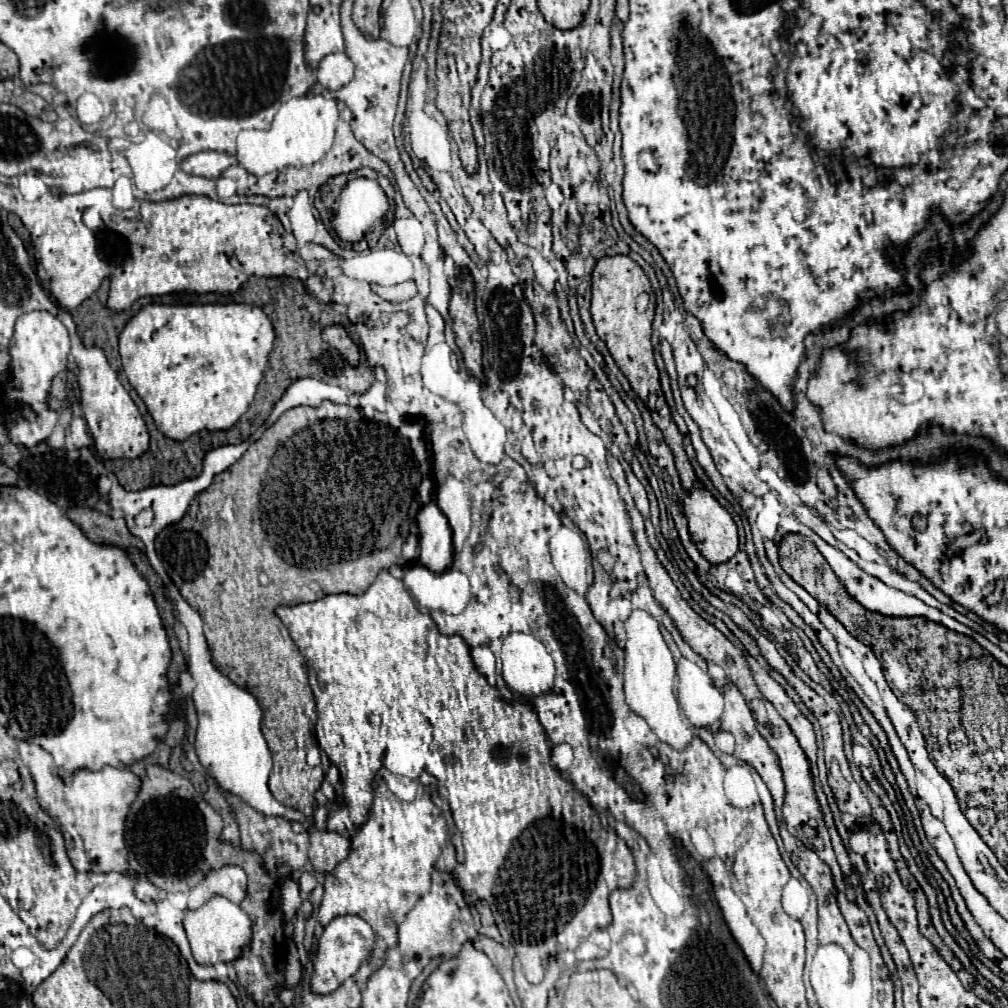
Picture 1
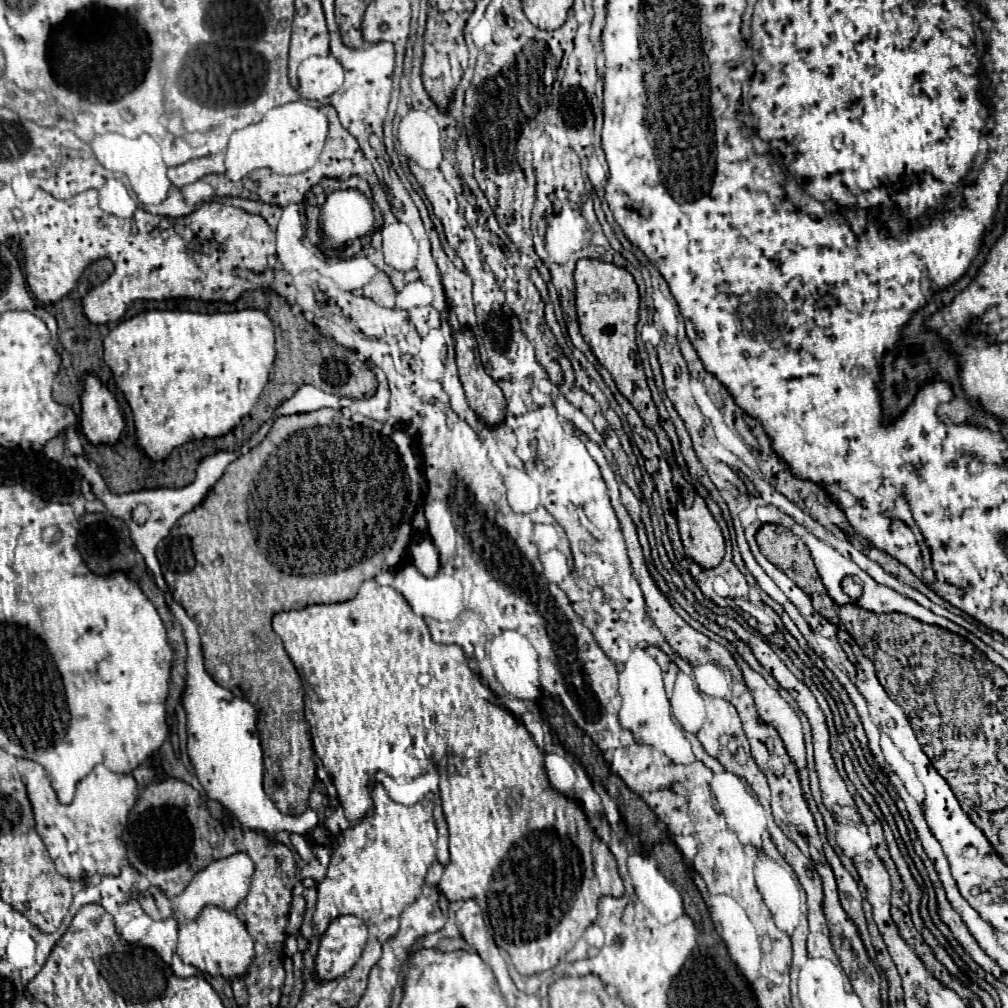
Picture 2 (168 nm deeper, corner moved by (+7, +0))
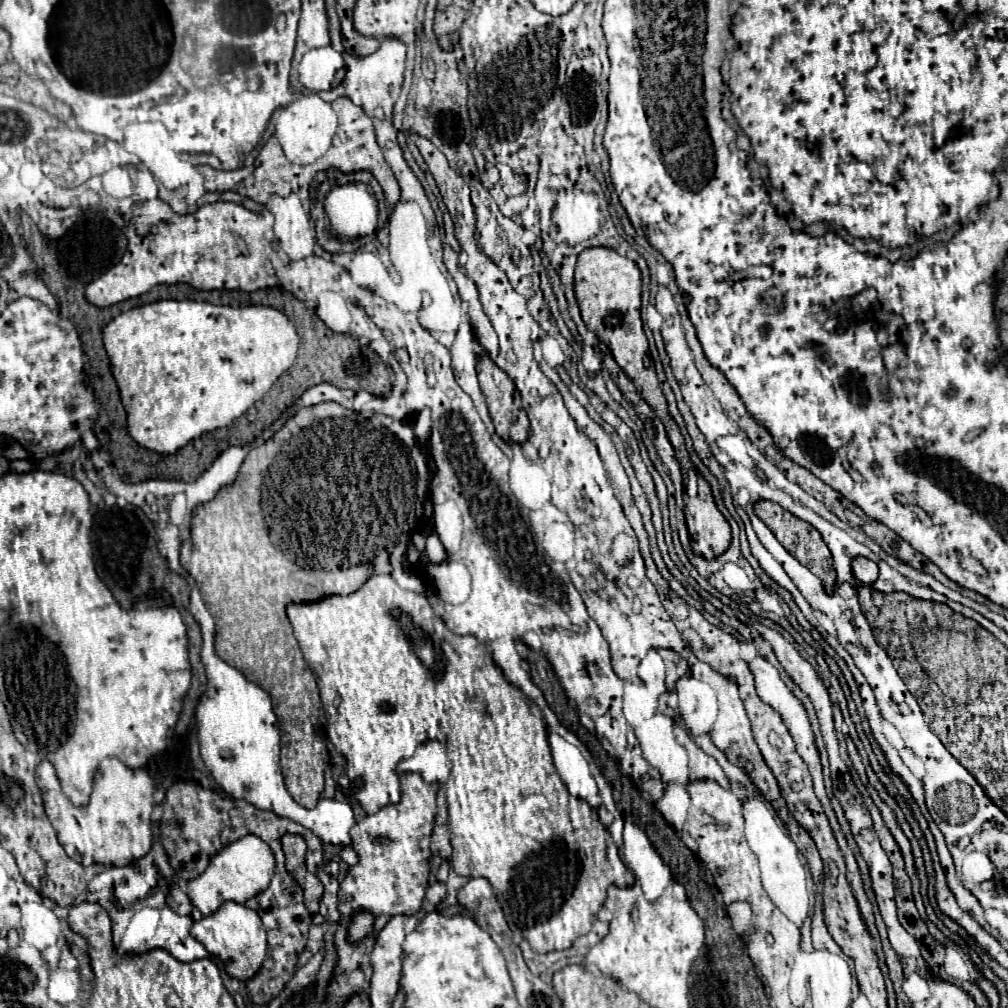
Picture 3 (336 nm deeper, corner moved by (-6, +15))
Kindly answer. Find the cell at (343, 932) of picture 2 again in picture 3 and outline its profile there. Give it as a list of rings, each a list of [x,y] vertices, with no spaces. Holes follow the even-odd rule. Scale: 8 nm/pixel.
[[[356,913],[350,929],[348,929],[348,937],[352,937],[352,941],[360,941],[360,937],[364,937],[364,933],[368,933],[368,929],[372,929],[372,917],[368,917],[368,913]]]

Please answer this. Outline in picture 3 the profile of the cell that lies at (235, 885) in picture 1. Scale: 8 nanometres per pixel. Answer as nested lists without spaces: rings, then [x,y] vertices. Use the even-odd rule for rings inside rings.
[[[256,835],[242,837],[240,841],[234,841],[228,847],[224,847],[210,861],[208,869],[202,875],[188,881],[188,897],[204,917],[212,915],[226,901],[246,903],[248,899],[252,899],[270,885],[270,879],[274,875],[274,865],[276,865],[274,853],[264,841],[260,841],[260,837]]]

